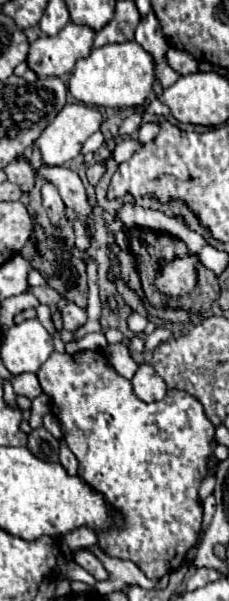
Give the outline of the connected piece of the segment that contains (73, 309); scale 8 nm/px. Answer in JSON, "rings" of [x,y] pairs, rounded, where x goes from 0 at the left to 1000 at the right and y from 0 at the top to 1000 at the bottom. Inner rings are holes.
{"rings":[[[297,504],[279,511],[271,527],[279,527],[279,547],[297,547],[297,551],[332,551],[332,547],[349,547],[384,534],[376,514],[358,514],[358,511],[323,507],[323,504]]]}

